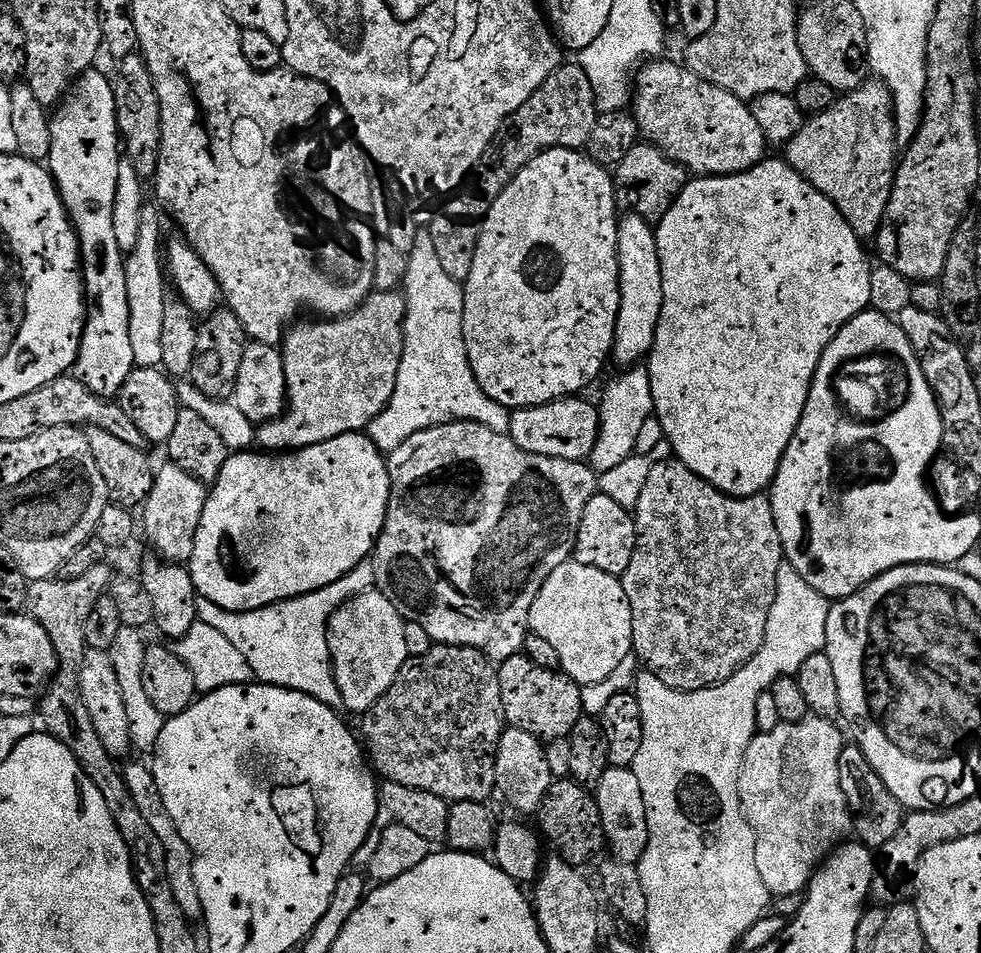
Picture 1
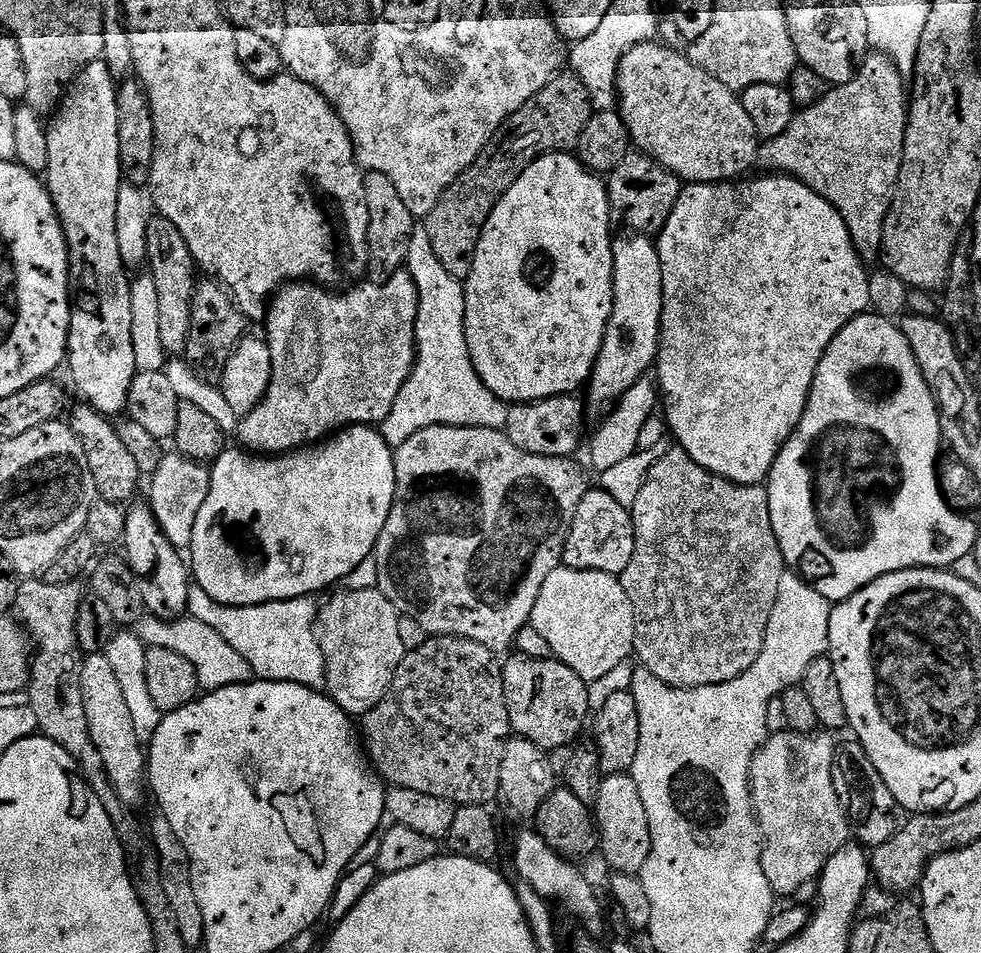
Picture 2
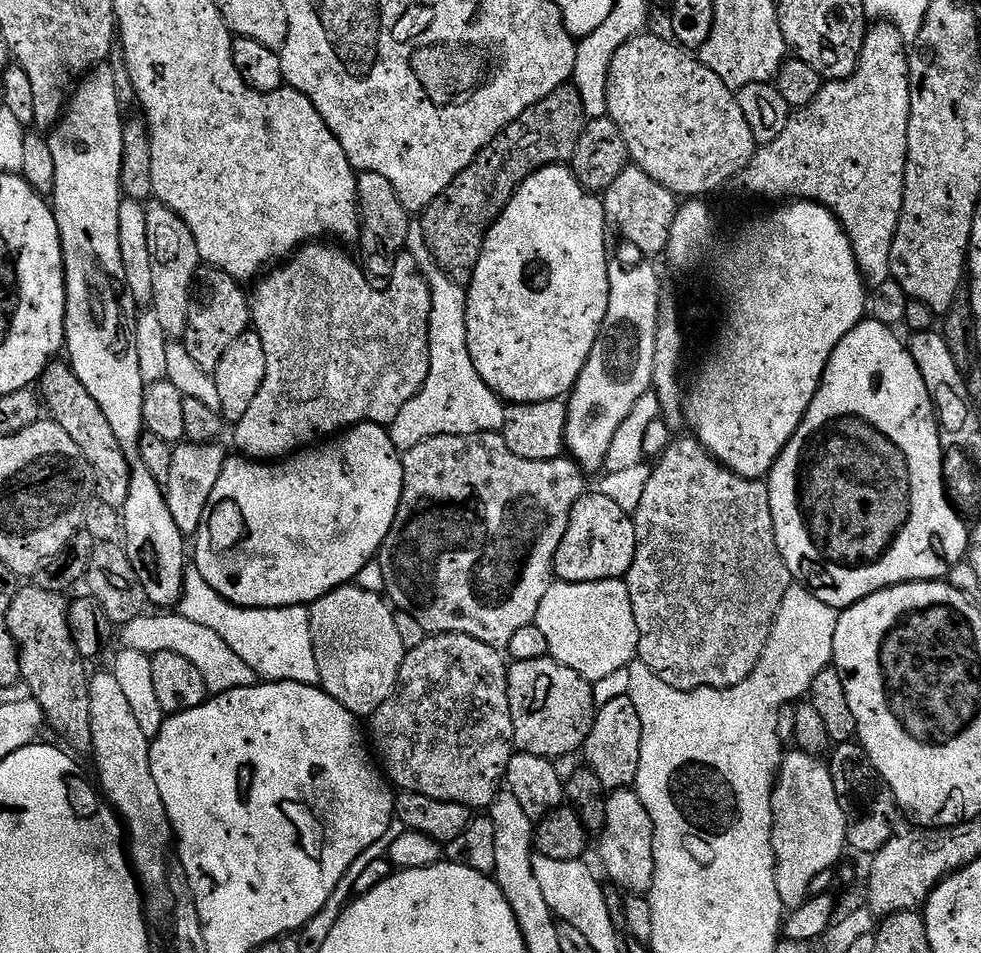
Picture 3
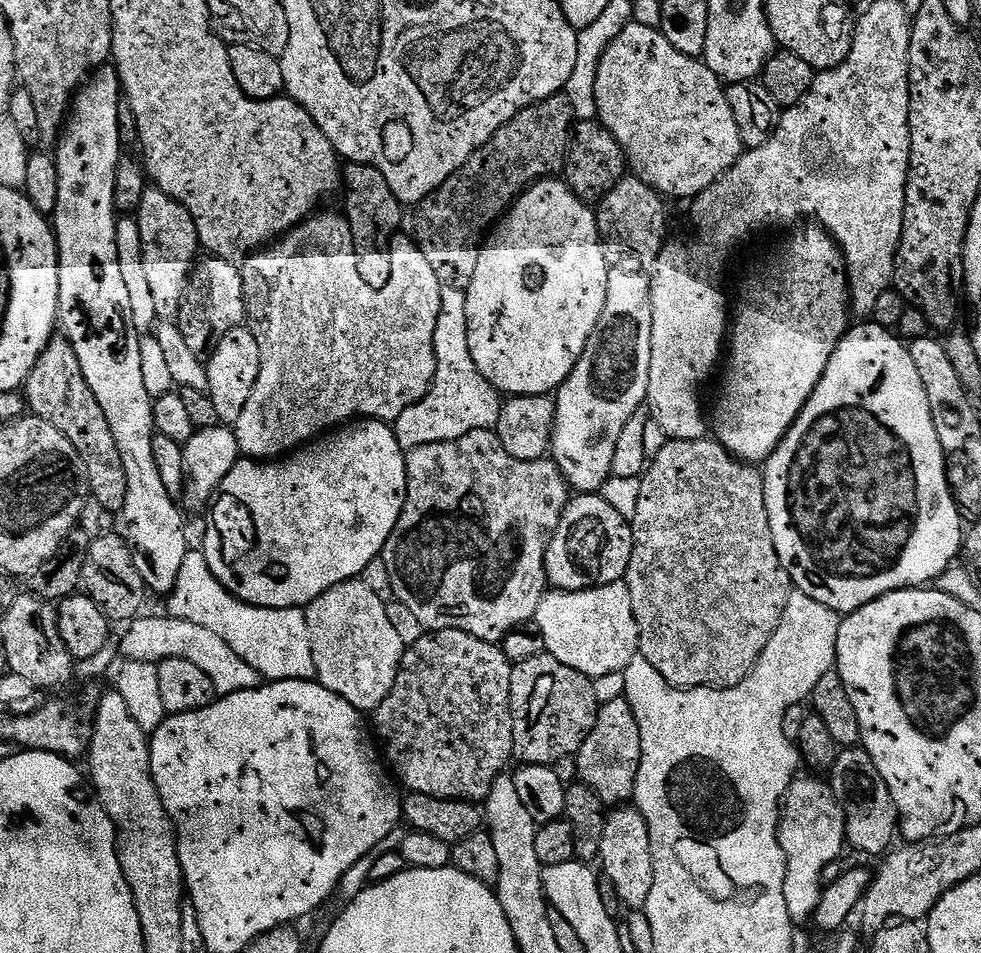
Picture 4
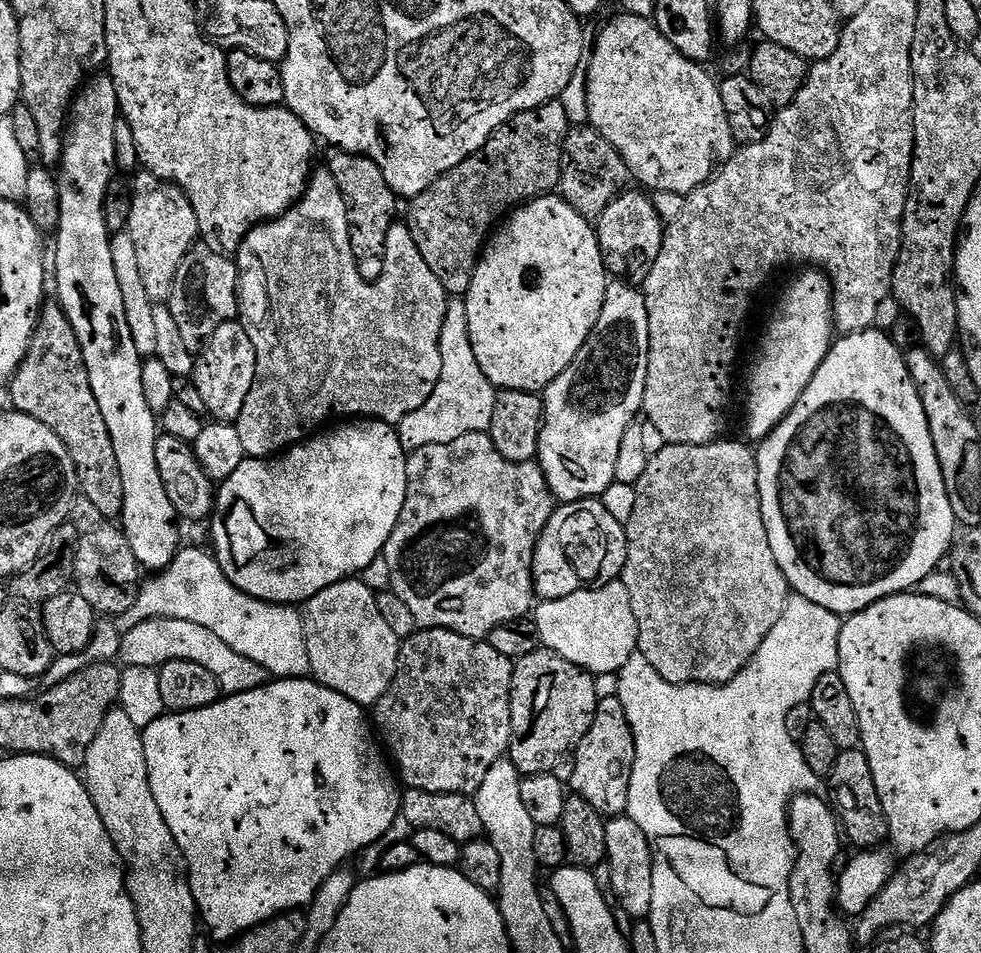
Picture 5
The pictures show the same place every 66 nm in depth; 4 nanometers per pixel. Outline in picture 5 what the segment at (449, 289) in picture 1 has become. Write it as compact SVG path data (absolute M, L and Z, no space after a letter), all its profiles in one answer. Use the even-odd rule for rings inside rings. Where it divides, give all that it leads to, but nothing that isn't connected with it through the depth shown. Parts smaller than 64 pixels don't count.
M453 297L443 320L439 350L442 353L442 372L430 398L413 414L400 420L396 429L404 451L411 454L422 446L446 445L465 434L488 432L494 418L497 389L486 378L470 345L467 301Z

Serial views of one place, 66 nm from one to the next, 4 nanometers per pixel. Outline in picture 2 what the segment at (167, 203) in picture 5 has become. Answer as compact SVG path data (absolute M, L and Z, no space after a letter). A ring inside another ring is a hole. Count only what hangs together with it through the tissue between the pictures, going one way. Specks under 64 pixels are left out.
M153 218L148 224L148 270L154 278L158 295L158 334L164 351L170 356L183 355L189 342L190 318L195 292L195 261L186 246L186 238L178 234L178 226L163 218Z

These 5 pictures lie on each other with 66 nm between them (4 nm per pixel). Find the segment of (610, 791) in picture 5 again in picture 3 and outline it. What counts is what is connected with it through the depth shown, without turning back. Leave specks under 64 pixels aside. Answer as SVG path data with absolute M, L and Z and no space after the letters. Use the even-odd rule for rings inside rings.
M628 695L597 707L594 726L582 749L583 763L598 776L605 790L632 788L638 774L638 762L642 754L642 722L638 710Z

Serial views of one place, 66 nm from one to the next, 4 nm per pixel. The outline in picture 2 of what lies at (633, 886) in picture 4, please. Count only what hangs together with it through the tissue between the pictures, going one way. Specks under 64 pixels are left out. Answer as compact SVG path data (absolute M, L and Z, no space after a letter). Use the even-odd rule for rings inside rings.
M630 774L605 775L596 795L594 805L596 827L599 829L599 851L613 873L621 872L639 876L650 858L650 822L646 818L646 806L642 806L642 794L638 794L638 782Z

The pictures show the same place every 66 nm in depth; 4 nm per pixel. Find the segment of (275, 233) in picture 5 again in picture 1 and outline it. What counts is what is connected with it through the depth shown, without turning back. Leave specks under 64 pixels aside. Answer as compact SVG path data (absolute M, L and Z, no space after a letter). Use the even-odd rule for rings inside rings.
M373 291L349 316L308 318L312 320L305 324L293 323L282 341L288 387L286 411L276 420L257 427L256 444L269 453L279 454L314 446L318 442L330 442L330 438L338 438L347 432L364 432L382 414L394 394L402 364L406 317L407 302L399 291Z

